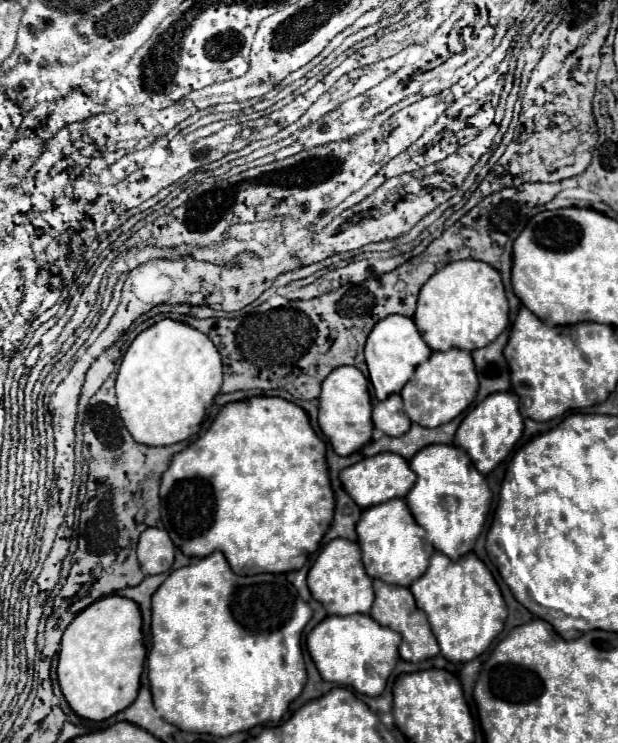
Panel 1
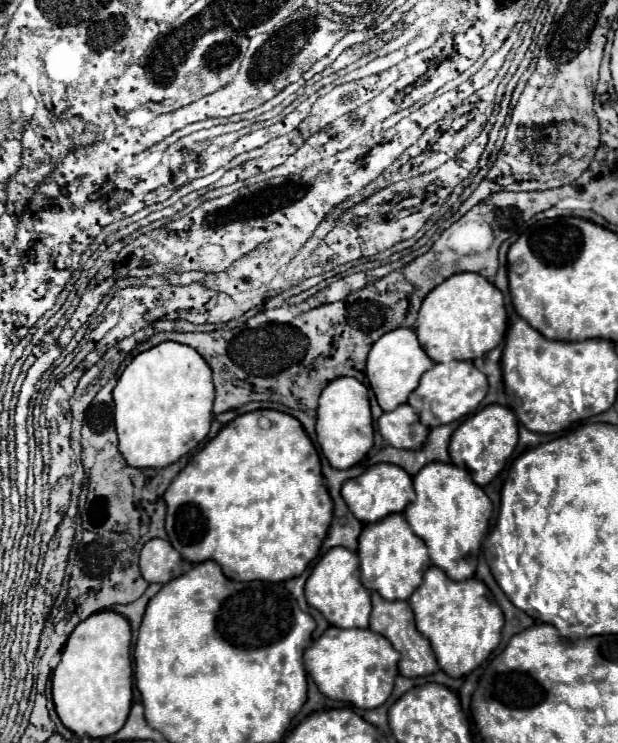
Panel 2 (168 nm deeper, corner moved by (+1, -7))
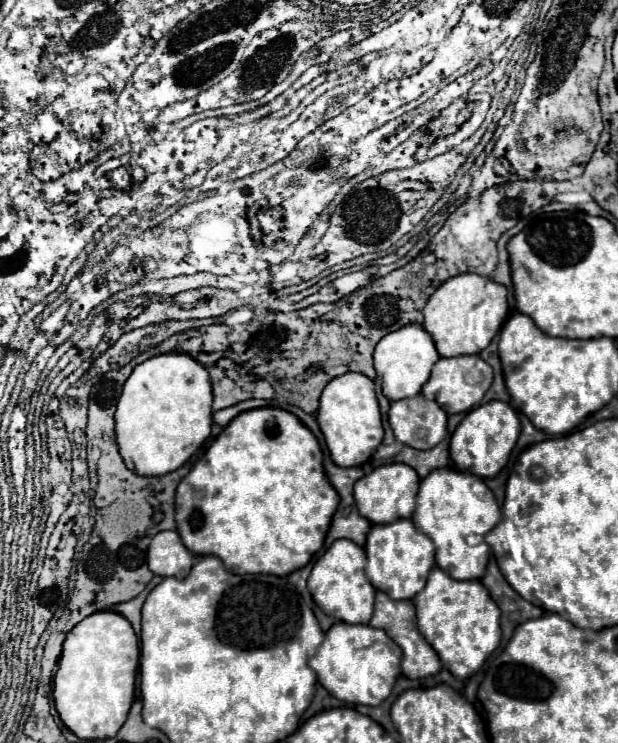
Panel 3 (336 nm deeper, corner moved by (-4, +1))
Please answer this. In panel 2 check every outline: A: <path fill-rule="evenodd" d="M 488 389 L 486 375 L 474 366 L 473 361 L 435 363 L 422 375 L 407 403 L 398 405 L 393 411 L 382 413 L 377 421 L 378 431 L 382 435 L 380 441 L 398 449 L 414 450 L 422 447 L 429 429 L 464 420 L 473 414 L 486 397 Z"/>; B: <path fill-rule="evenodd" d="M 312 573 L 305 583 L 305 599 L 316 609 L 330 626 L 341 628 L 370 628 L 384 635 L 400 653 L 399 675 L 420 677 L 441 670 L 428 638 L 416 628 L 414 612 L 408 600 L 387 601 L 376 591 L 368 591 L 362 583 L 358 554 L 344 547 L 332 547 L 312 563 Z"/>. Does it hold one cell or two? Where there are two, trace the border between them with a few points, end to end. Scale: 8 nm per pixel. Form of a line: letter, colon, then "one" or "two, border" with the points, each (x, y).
A: two, border (406, 403), (416, 411), (419, 420), (429, 428)
B: two, border (371, 592), (371, 609), (368, 618), (369, 627)

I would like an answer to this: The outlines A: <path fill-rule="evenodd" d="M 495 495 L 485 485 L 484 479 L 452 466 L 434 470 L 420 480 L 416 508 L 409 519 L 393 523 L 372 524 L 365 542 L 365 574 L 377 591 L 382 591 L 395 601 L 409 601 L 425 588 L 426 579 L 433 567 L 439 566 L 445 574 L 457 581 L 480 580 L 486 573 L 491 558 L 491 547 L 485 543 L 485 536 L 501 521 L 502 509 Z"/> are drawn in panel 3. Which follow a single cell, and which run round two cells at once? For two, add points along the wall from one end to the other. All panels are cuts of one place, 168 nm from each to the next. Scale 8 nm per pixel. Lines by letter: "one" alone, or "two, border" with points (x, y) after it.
A: two, border (410, 518), (412, 524), (431, 540), (434, 547), (434, 561), (436, 565)

